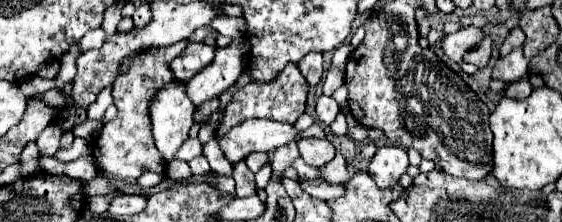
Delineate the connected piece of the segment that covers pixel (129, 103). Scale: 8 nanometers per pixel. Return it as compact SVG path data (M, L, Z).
M181 40L179 44L173 44L167 48L155 48L155 52L143 52L133 60L129 72L115 80L113 98L115 98L115 106L119 114L115 120L105 122L99 138L93 144L95 162L107 174L121 176L129 182L135 182L143 170L155 170L157 174L165 174L165 160L163 156L159 156L159 150L155 148L153 136L151 136L149 102L153 100L155 92L159 92L169 82L175 82L171 60L177 58L187 46L189 46L189 40Z

